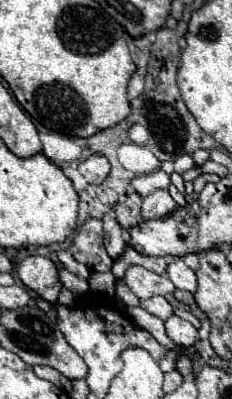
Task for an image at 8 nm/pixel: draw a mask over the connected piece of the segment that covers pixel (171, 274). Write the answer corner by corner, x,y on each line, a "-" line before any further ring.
172,258
168,264
168,278
178,290
196,292
196,274
184,264
184,258

